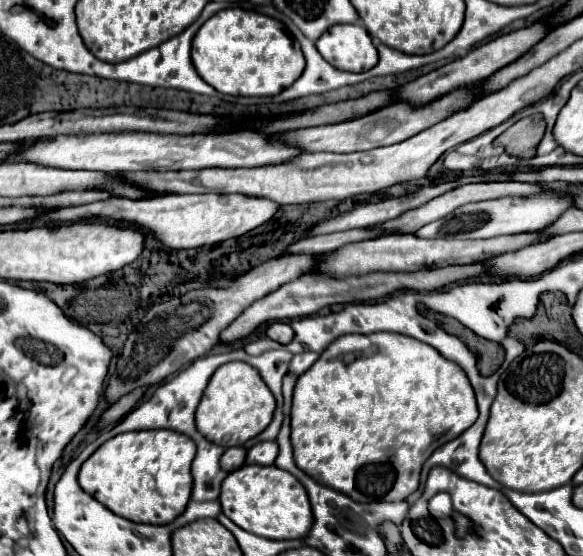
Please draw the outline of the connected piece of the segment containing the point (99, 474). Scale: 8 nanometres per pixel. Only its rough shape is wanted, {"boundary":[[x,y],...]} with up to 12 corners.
{"boundary":[[130,431],[80,467],[80,487],[134,523],[190,501],[196,445]]}

